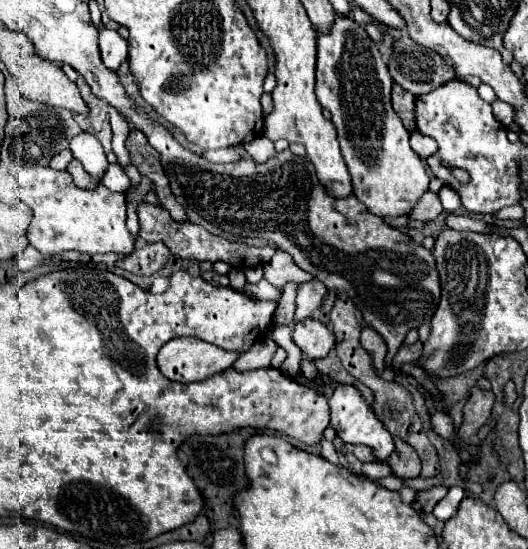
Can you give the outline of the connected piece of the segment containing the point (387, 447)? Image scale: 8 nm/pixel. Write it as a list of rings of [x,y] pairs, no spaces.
[[[340,383],[332,397],[328,399],[328,405],[330,405],[330,411],[332,411],[332,419],[330,419],[330,427],[338,433],[338,437],[344,441],[344,443],[362,443],[362,445],[368,445],[374,449],[374,455],[378,461],[384,461],[388,459],[388,455],[392,453],[394,449],[394,437],[390,435],[390,431],[378,421],[378,417],[374,415],[374,411],[364,403],[360,391],[354,387],[354,385],[346,385],[346,383]]]

